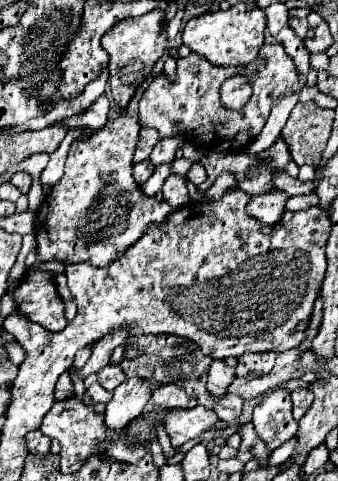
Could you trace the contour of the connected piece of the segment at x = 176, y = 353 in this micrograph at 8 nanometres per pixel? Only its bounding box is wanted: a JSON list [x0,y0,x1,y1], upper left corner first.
[111,334,271,464]

